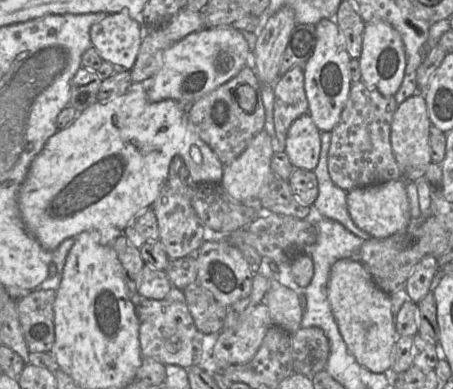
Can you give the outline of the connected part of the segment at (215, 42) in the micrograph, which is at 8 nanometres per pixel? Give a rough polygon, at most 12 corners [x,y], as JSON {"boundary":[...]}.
{"boundary":[[204,27],[163,54],[150,102],[195,102],[246,66],[234,28]]}

